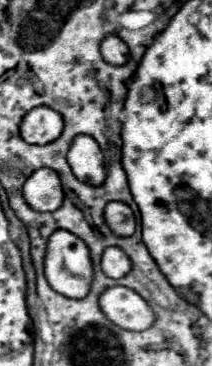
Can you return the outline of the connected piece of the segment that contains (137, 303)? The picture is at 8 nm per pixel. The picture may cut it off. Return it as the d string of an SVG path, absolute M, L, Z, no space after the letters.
M125 286L107 288L99 298L99 306L105 316L123 330L143 332L153 326L153 320L157 320L153 308L149 308L149 302Z

